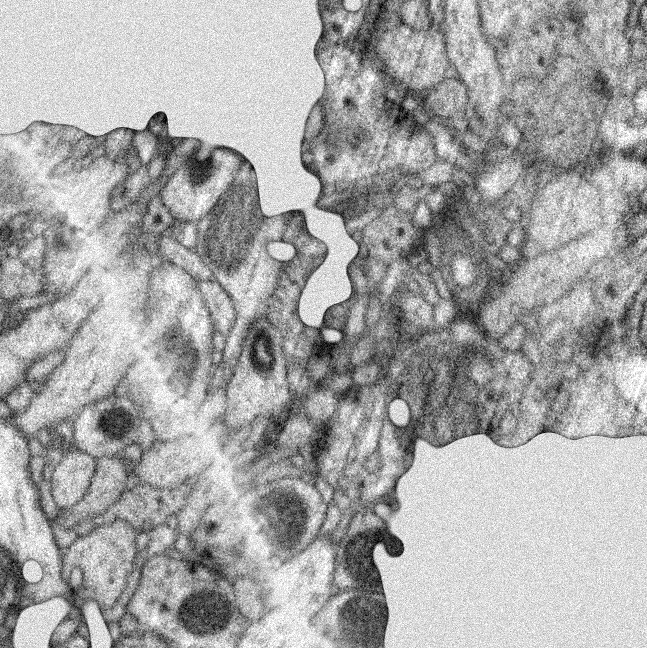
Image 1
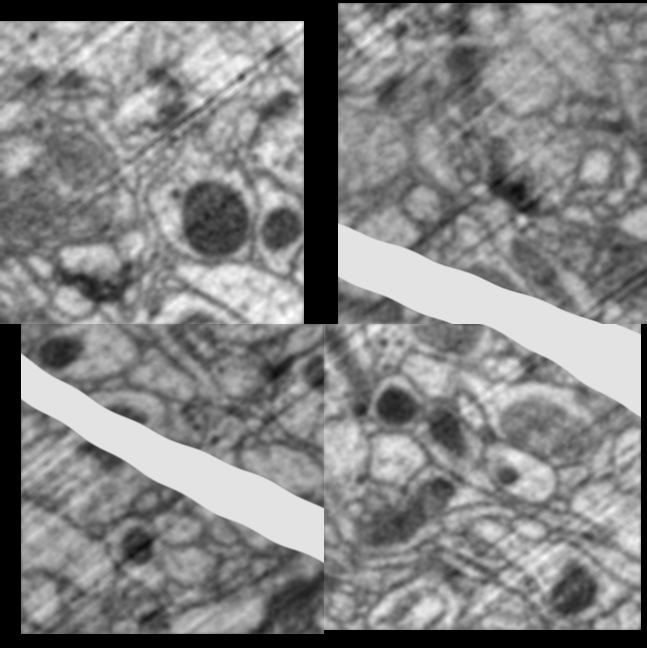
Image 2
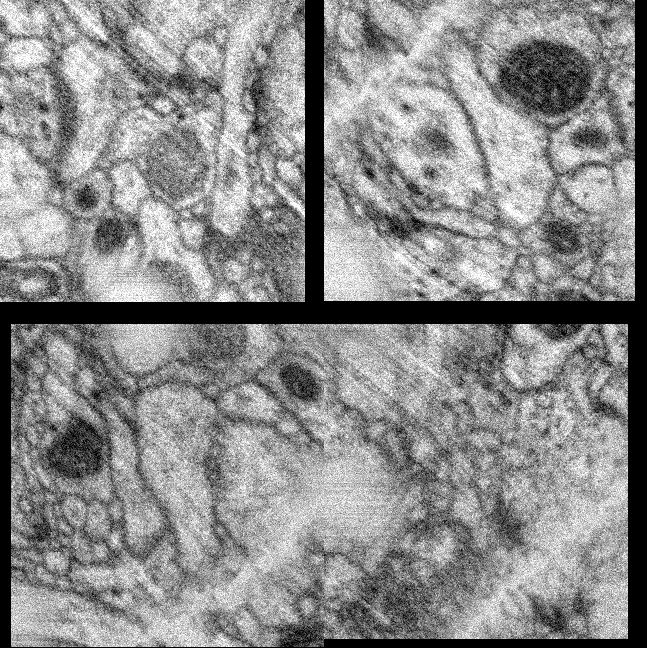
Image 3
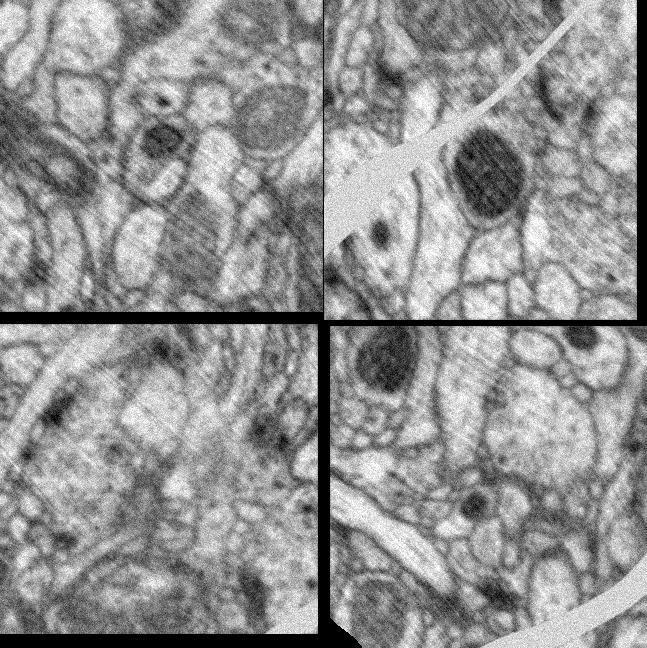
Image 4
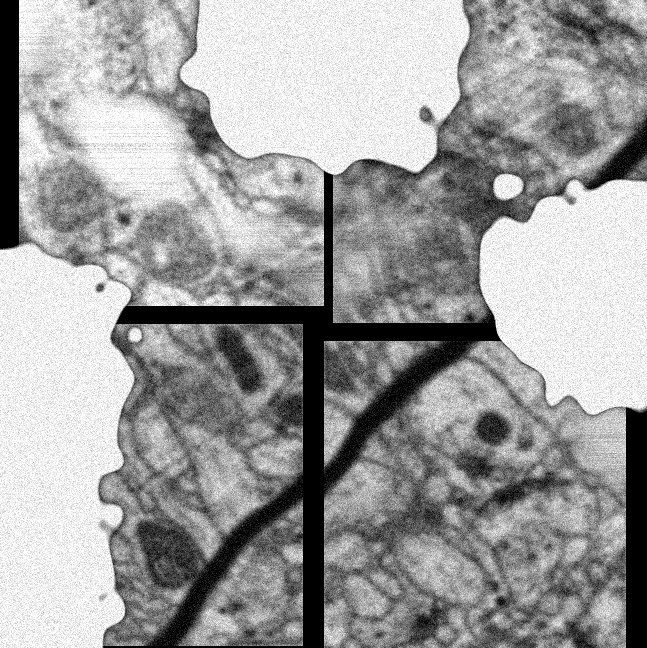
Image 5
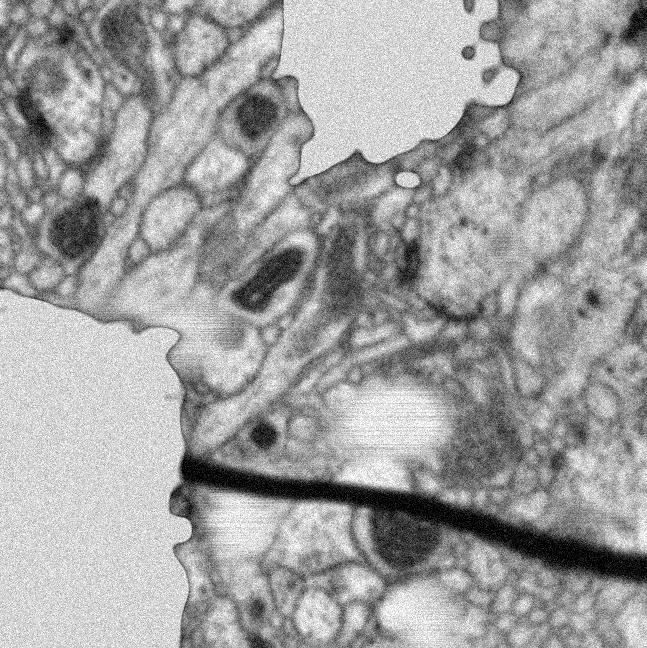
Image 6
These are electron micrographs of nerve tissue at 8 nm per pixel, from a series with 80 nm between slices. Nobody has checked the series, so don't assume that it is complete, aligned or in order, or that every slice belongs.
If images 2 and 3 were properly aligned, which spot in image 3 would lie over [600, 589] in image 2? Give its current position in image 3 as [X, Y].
[95, 480]

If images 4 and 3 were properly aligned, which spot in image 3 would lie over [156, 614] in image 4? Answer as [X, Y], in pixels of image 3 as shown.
[453, 577]

